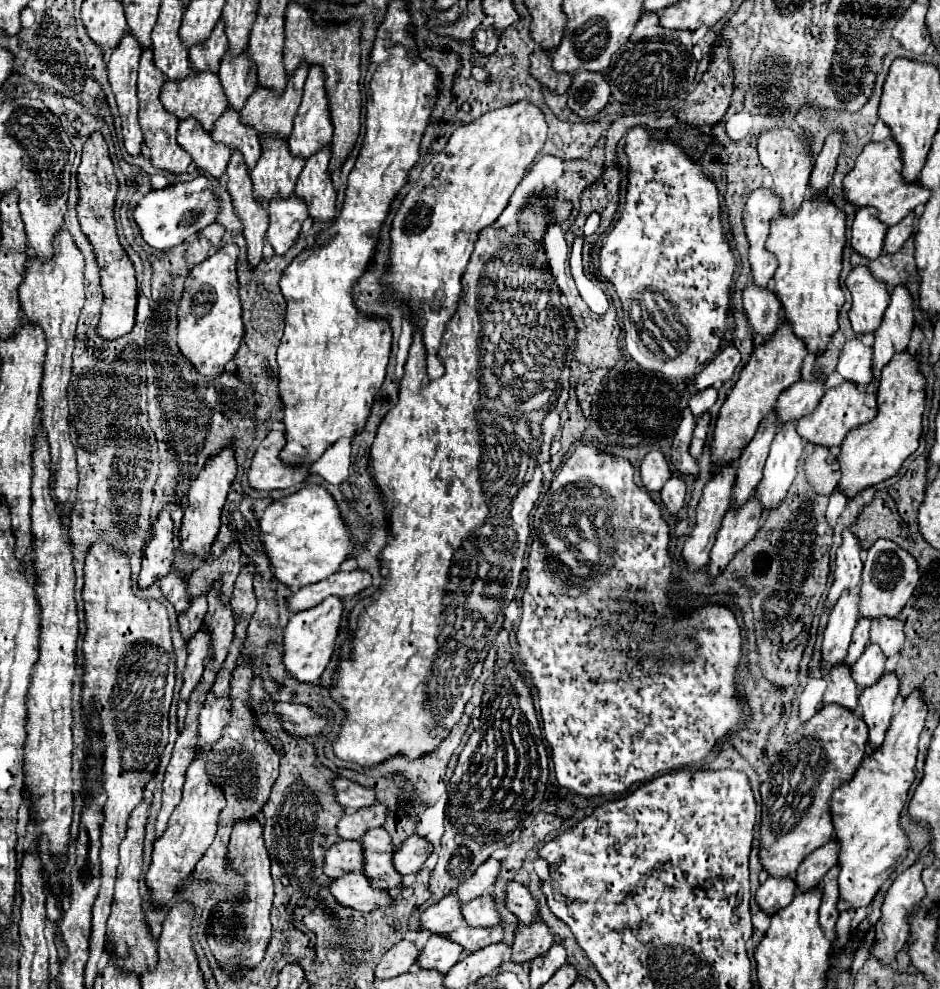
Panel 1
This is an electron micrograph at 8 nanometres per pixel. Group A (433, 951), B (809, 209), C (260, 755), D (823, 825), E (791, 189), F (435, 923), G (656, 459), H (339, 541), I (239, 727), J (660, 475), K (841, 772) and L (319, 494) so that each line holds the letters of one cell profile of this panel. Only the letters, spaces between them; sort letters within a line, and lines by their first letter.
A
B
C I
D K
E
F
G J
H L

